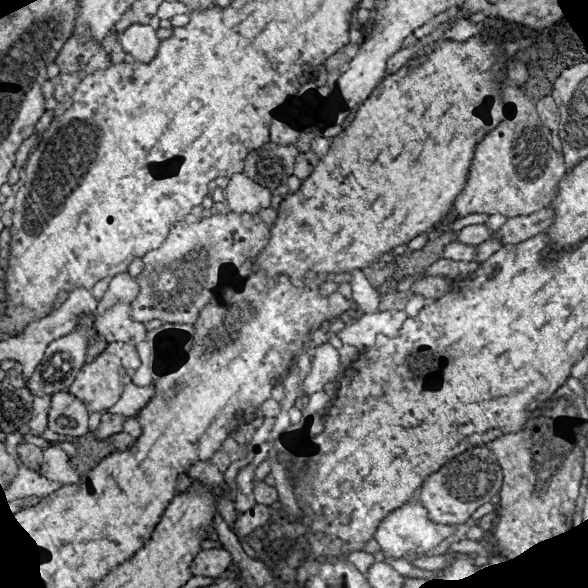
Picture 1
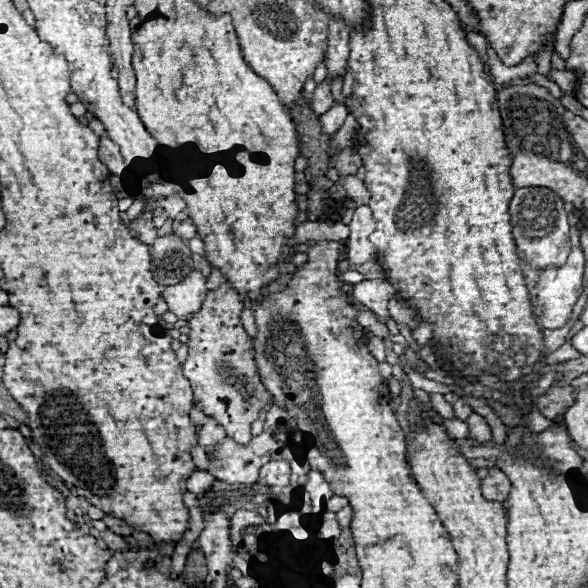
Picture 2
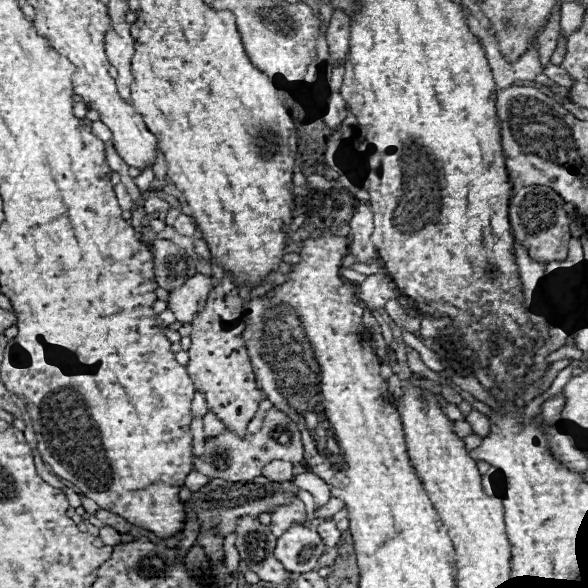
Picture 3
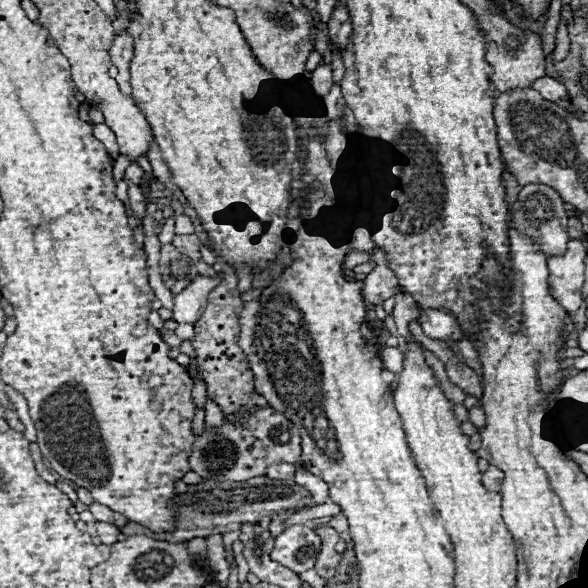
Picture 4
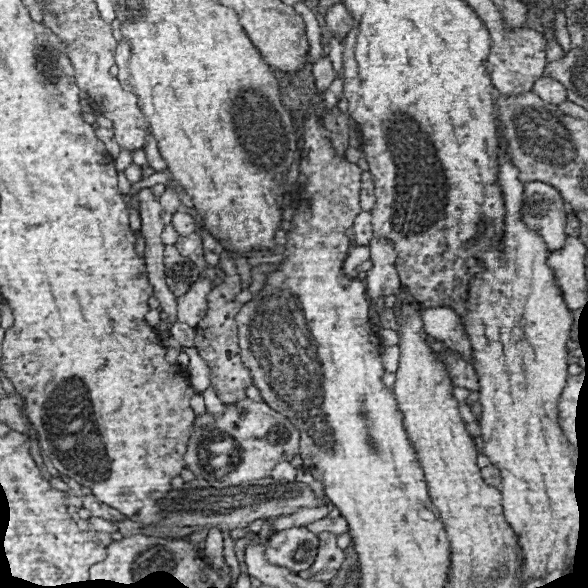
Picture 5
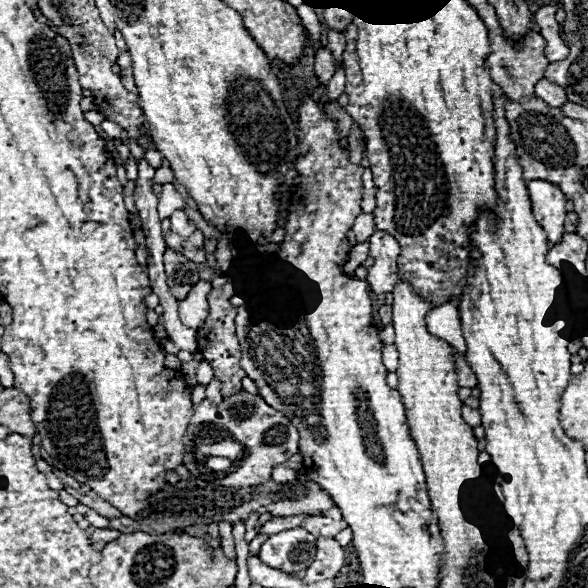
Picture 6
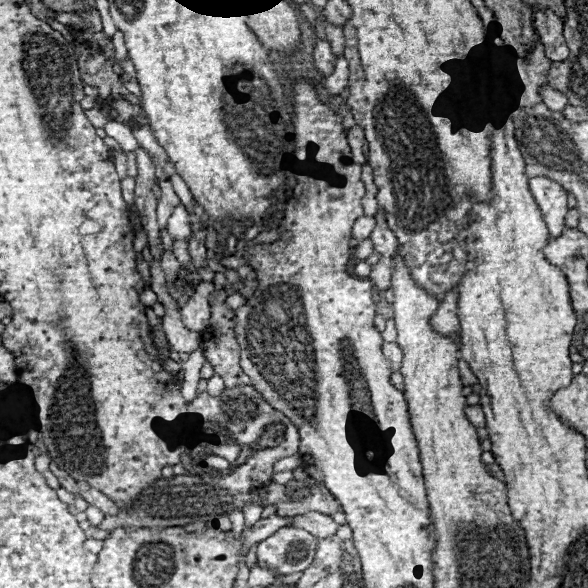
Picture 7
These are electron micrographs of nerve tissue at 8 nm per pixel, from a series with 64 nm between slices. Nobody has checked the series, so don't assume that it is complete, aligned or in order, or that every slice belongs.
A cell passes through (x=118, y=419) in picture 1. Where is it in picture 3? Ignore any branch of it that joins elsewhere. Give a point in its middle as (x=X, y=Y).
(x=331, y=535)

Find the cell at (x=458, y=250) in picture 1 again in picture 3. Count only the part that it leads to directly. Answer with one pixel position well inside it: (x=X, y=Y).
(x=336, y=112)

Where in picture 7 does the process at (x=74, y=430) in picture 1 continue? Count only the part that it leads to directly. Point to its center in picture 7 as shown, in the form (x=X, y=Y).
(x=291, y=550)

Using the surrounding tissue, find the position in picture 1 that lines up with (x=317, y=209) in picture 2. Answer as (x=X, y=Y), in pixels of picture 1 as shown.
(x=380, y=276)

